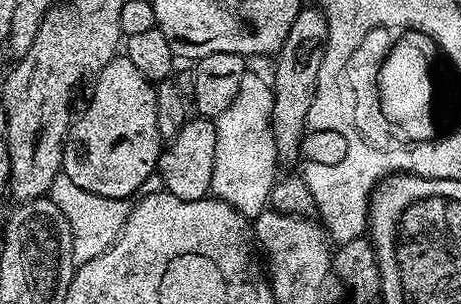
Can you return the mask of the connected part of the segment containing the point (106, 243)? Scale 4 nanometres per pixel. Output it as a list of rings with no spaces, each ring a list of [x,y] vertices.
[[[59,174],[51,181],[48,199],[67,217],[67,225],[71,225],[71,253],[74,264],[80,265],[87,261],[95,261],[99,253],[103,253],[121,235],[123,225],[127,225],[127,217],[131,217],[134,200],[108,199],[99,197],[99,193],[91,193],[87,189],[79,189],[75,181],[65,174]]]

